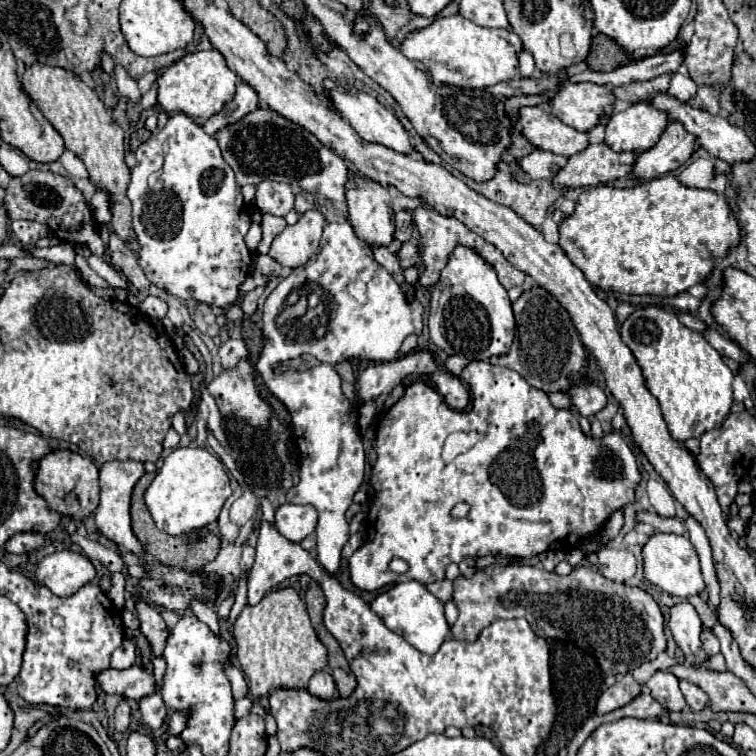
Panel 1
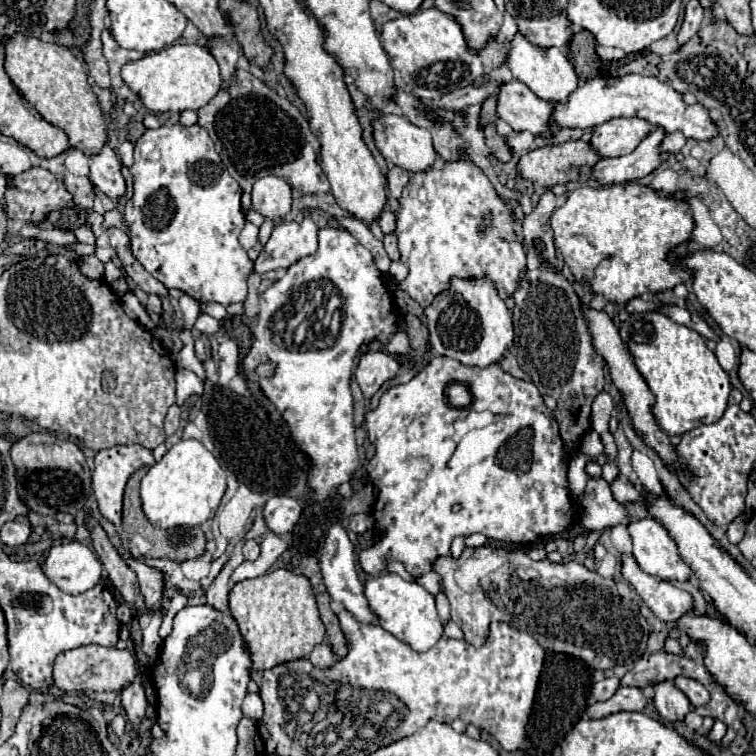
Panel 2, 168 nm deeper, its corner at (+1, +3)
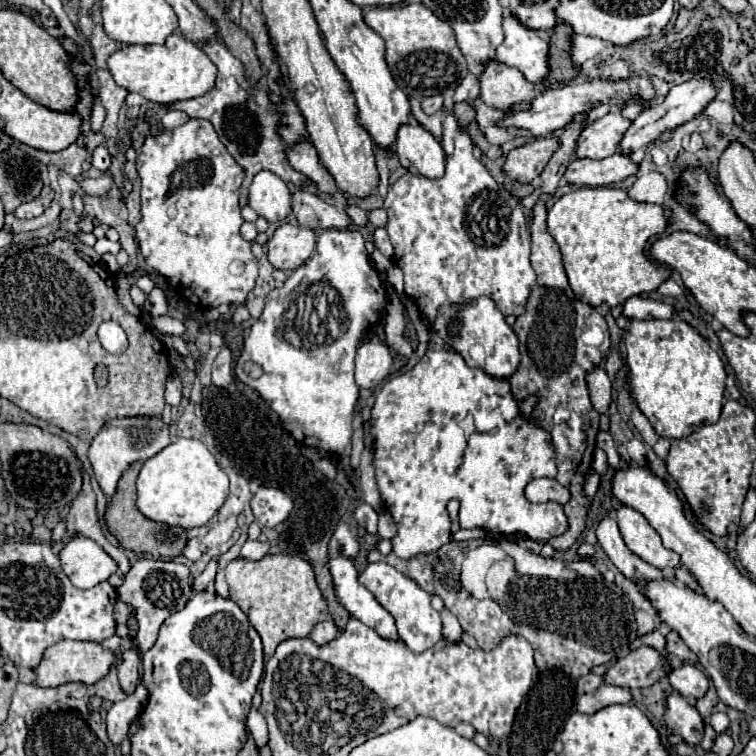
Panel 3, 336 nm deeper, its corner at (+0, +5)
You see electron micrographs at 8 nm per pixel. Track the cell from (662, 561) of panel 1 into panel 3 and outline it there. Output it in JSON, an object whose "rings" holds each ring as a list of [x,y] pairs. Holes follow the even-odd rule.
{"rings":[[[620,506],[618,528],[626,546],[650,566],[656,566],[658,570],[676,570],[680,566],[680,556],[664,548],[660,534],[648,524],[648,520],[640,512],[628,506]]]}

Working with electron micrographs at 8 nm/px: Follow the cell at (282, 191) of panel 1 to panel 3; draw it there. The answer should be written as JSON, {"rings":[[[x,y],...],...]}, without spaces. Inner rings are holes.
{"rings":[[[260,172],[250,184],[250,208],[268,222],[282,222],[292,212],[292,194],[282,178]]]}

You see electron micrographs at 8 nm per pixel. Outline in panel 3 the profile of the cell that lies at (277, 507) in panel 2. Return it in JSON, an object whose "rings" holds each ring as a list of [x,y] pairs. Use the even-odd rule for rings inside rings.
{"rings":[[[260,488],[252,498],[252,512],[266,528],[276,528],[280,522],[284,522],[292,508],[292,498],[288,498],[288,494],[278,488]]]}

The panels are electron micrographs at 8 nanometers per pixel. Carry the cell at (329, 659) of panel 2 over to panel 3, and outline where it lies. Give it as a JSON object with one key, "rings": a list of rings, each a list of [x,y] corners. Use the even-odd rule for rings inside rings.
{"rings":[[[326,620],[326,622],[316,624],[314,630],[312,630],[312,634],[310,634],[310,638],[312,638],[318,646],[326,646],[326,644],[330,644],[336,636],[338,636],[338,628],[334,626],[332,620]]]}

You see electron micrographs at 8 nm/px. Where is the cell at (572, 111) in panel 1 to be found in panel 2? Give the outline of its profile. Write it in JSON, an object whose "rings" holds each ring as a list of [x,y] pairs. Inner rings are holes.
{"rings":[[[519,32],[515,34],[515,38],[509,42],[509,52],[507,52],[507,60],[505,64],[509,66],[513,78],[525,82],[539,98],[547,100],[547,102],[559,102],[559,100],[567,100],[567,96],[577,88],[579,78],[575,74],[575,70],[571,68],[571,62],[567,60],[567,48],[539,48],[533,46],[531,42],[525,40],[525,36],[521,36]]]}

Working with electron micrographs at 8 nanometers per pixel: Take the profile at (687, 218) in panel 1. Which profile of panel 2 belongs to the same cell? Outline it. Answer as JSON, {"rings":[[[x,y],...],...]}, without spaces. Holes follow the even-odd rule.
{"rings":[[[627,182],[619,186],[577,188],[567,196],[567,202],[561,208],[557,208],[551,216],[555,248],[561,252],[563,262],[573,274],[573,278],[579,284],[589,282],[595,294],[601,294],[615,304],[625,304],[627,300],[641,296],[645,292],[663,292],[689,280],[689,274],[685,270],[673,268],[667,262],[667,252],[673,248],[673,244],[685,242],[691,236],[693,224],[695,222],[685,200],[657,196],[653,188],[641,186],[637,182]]]}

